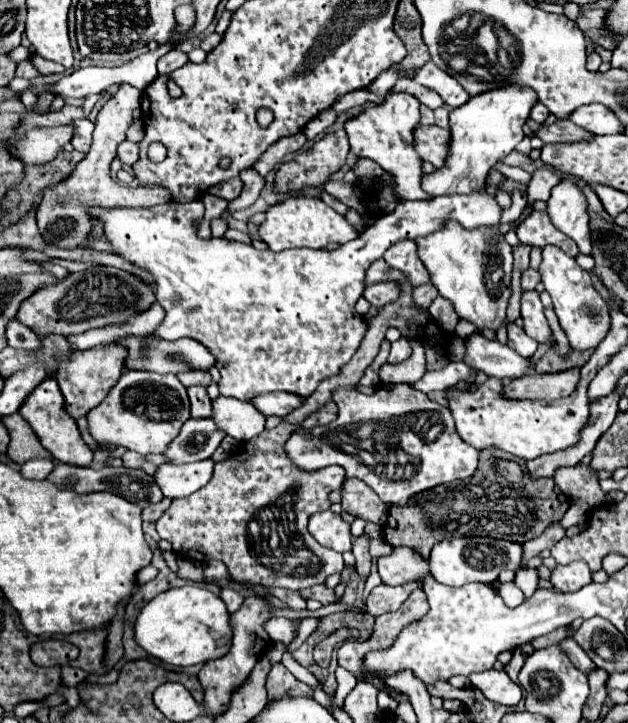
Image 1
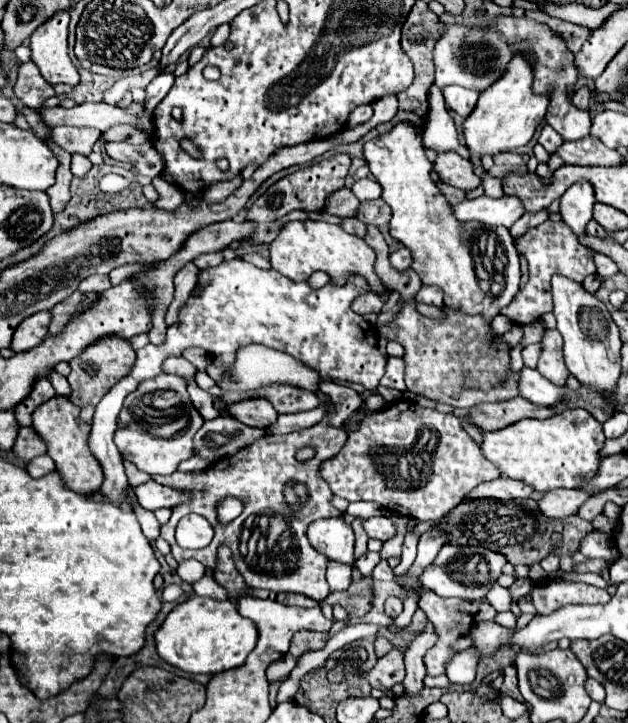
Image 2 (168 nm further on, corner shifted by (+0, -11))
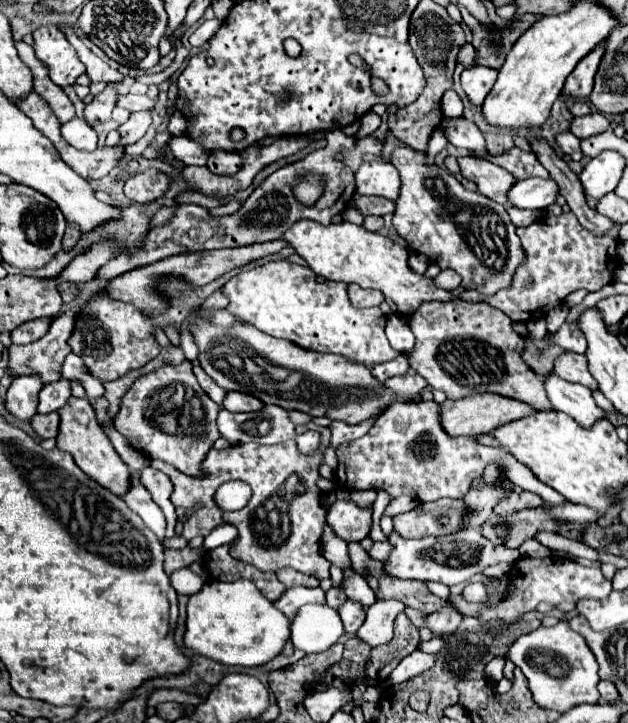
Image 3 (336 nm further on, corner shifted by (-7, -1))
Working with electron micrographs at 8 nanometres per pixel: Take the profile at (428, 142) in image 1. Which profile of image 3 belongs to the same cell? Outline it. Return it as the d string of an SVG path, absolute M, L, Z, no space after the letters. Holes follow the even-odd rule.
M474 155L458 157L458 165L460 165L460 173L468 181L474 181L482 195L502 205L506 203L506 191L512 187L512 181L514 181L514 177L508 171L500 169L498 165L486 159L478 159Z

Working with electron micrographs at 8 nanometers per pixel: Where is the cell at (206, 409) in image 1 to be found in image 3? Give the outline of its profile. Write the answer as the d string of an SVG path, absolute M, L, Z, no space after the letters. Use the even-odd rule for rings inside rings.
M194 365L194 375L196 375L200 387L208 393L208 397L210 397L214 403L222 405L222 401L224 401L224 397L226 397L226 391L224 391L220 385L216 385L216 383L204 373L204 369L202 369L200 365Z

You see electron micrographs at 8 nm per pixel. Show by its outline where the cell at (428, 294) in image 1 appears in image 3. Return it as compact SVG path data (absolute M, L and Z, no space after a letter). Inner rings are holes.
M446 269L446 271L440 271L438 277L434 277L434 285L438 285L440 289L446 289L446 291L454 291L460 285L460 277L456 273L452 273L450 269Z

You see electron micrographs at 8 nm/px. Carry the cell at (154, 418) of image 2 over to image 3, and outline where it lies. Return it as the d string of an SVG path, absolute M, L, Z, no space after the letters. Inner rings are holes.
M184 361L180 365L162 367L154 373L140 375L134 381L134 385L128 389L128 393L122 397L120 411L114 417L114 427L116 427L116 431L120 431L130 441L130 445L134 449L146 453L146 457L162 459L182 473L196 475L196 473L200 473L200 461L204 459L204 453L208 453L212 443L220 437L220 433L216 429L218 411L220 411L220 407L200 389L200 385L192 373L192 363Z

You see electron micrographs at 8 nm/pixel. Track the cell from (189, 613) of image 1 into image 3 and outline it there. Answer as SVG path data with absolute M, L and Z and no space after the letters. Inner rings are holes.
M246 579L234 583L208 581L194 593L186 607L186 631L184 645L198 655L240 667L256 667L274 659L284 647L284 639L290 637L290 623L272 601Z

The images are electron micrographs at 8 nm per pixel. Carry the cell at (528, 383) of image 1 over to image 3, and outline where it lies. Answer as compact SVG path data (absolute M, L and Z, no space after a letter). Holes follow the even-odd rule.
M476 393L472 397L464 397L458 401L444 401L440 405L442 411L442 421L444 421L444 429L448 429L448 433L456 435L482 435L482 433L490 433L492 429L510 423L514 419L522 419L528 417L532 413L536 413L534 407L530 407L528 403L510 399L510 397L502 397L496 393Z

